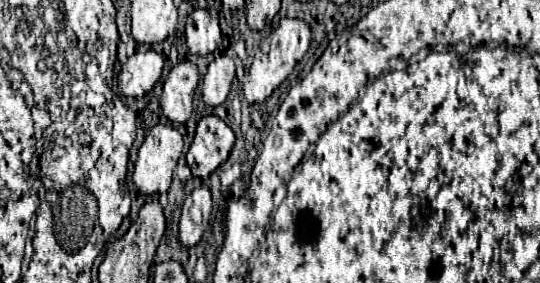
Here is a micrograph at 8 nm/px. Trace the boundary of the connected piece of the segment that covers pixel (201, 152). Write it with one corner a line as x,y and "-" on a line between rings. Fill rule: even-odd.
216,114
202,116
196,126
196,136
186,154
186,162
194,178
208,178
230,154
234,146
232,128

